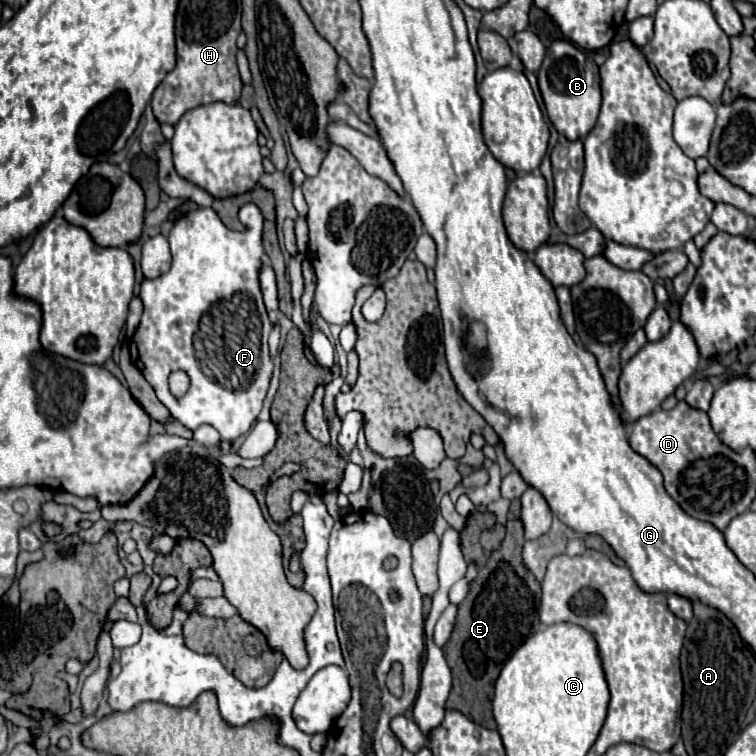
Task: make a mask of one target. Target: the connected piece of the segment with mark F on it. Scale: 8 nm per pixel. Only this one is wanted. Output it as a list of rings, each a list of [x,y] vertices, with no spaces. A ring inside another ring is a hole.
[[[246,203],[242,207],[242,221],[248,227],[246,233],[228,229],[212,207],[198,207],[174,223],[168,235],[172,249],[172,267],[152,281],[144,279],[140,289],[144,313],[130,347],[134,365],[154,387],[156,397],[170,411],[174,421],[182,423],[188,429],[196,429],[208,423],[226,441],[234,441],[250,431],[262,409],[262,401],[272,377],[272,361],[268,355],[268,335],[272,325],[266,315],[258,281],[264,257],[264,217],[254,203]],[[178,369],[186,371],[190,377],[190,389],[180,399],[176,399],[168,389],[168,375]]]

